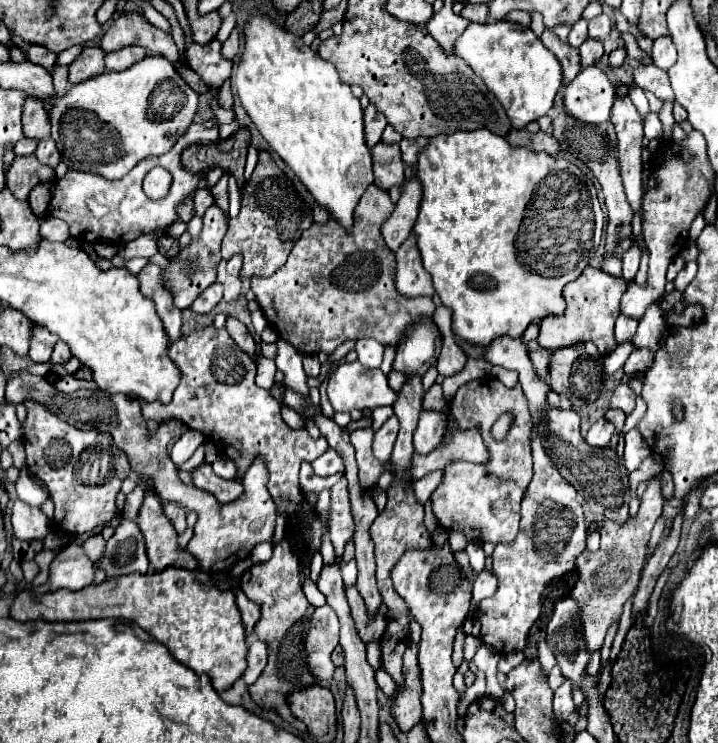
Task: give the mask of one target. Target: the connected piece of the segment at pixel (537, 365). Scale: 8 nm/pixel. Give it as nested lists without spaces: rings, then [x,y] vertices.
[[[532,340],[532,342],[528,342],[528,352],[530,352],[530,358],[532,358],[536,374],[540,378],[546,378],[548,376],[548,364],[550,364],[550,358],[552,358],[552,350],[540,348],[538,342]]]

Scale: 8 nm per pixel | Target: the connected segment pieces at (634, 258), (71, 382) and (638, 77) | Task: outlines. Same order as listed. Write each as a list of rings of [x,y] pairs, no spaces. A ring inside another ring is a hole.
[[[636,244],[630,246],[630,250],[624,254],[624,268],[622,268],[622,278],[634,278],[640,266],[640,248]]]
[[[64,376],[60,378],[56,384],[56,390],[60,392],[76,392],[76,390],[96,390],[96,382],[86,382],[86,380],[78,380],[74,376]]]
[[[638,66],[634,70],[634,82],[642,88],[642,90],[650,90],[652,94],[656,94],[660,100],[670,100],[674,102],[674,94],[672,94],[672,86],[668,80],[668,74],[656,66]]]

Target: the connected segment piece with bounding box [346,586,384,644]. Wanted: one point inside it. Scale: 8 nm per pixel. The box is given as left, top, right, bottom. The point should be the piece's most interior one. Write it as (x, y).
(369, 628)

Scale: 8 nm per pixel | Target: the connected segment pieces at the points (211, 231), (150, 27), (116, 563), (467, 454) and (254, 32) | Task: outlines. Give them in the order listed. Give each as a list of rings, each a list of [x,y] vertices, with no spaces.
[[[212,204],[206,214],[204,214],[204,228],[202,234],[198,238],[198,242],[192,242],[188,248],[180,250],[180,254],[176,258],[172,258],[172,266],[168,270],[164,270],[164,278],[168,278],[168,282],[172,282],[172,292],[176,294],[176,306],[190,308],[192,302],[196,300],[196,296],[206,290],[212,282],[216,282],[216,266],[222,260],[220,256],[220,242],[226,234],[226,212],[222,208],[218,208],[216,204]]]
[[[134,12],[134,14],[122,14],[114,26],[108,28],[108,32],[104,34],[100,48],[104,52],[112,52],[118,50],[122,46],[144,46],[146,50],[150,50],[152,54],[162,54],[164,58],[168,58],[170,64],[180,64],[180,52],[176,48],[176,42],[170,34],[166,34],[164,30],[156,28],[154,24],[150,24],[142,14]]]
[[[122,520],[122,524],[116,528],[114,536],[106,542],[102,558],[94,564],[96,568],[102,568],[106,572],[106,578],[148,572],[148,558],[144,548],[144,538],[136,522]]]
[[[476,428],[474,430],[466,430],[466,432],[454,430],[452,432],[452,442],[448,442],[448,444],[442,442],[428,456],[414,454],[414,458],[412,458],[412,476],[416,480],[420,480],[422,476],[426,476],[432,470],[446,468],[450,462],[468,460],[468,462],[480,464],[480,462],[486,462],[486,458],[488,458],[486,446],[482,444],[480,432]]]
[[[252,16],[246,28],[246,48],[240,56],[240,66],[234,68],[232,80],[238,86],[238,96],[256,124],[258,132],[274,152],[292,168],[312,198],[328,210],[328,214],[348,232],[354,224],[354,208],[364,190],[374,184],[372,152],[364,140],[364,120],[360,100],[352,94],[348,84],[342,84],[334,64],[316,56],[300,38],[288,34],[284,28],[270,22],[266,16]]]

